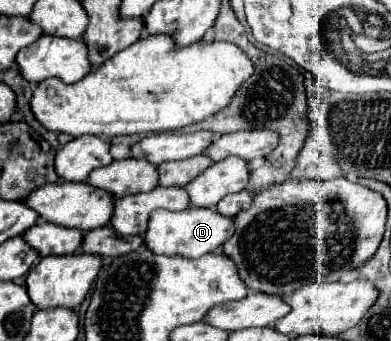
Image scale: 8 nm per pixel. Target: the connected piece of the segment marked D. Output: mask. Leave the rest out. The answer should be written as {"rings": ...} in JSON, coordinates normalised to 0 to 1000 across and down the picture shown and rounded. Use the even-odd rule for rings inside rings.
{"rings":[[[481,607],[471,619],[389,619],[379,642],[379,672],[363,689],[373,724],[399,748],[430,748],[430,754],[481,754],[501,760],[522,742],[547,742],[563,730],[563,718],[593,695],[598,660],[588,636],[563,636],[552,613],[517,613],[517,607]]]}

